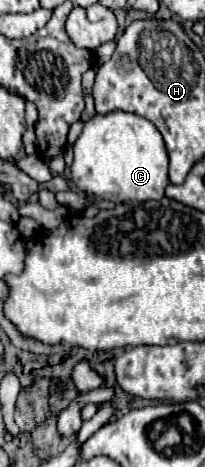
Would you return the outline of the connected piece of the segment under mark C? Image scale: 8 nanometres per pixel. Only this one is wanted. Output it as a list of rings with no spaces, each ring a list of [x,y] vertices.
[[[125,111],[95,115],[89,121],[85,121],[85,127],[73,145],[73,151],[75,151],[75,159],[71,165],[71,179],[87,195],[95,195],[95,197],[117,201],[117,203],[135,201],[135,199],[139,199],[139,201],[163,199],[163,191],[169,183],[169,179],[167,179],[169,159],[167,159],[167,151],[165,151],[161,133],[145,117],[139,117],[135,113],[125,113]]]

